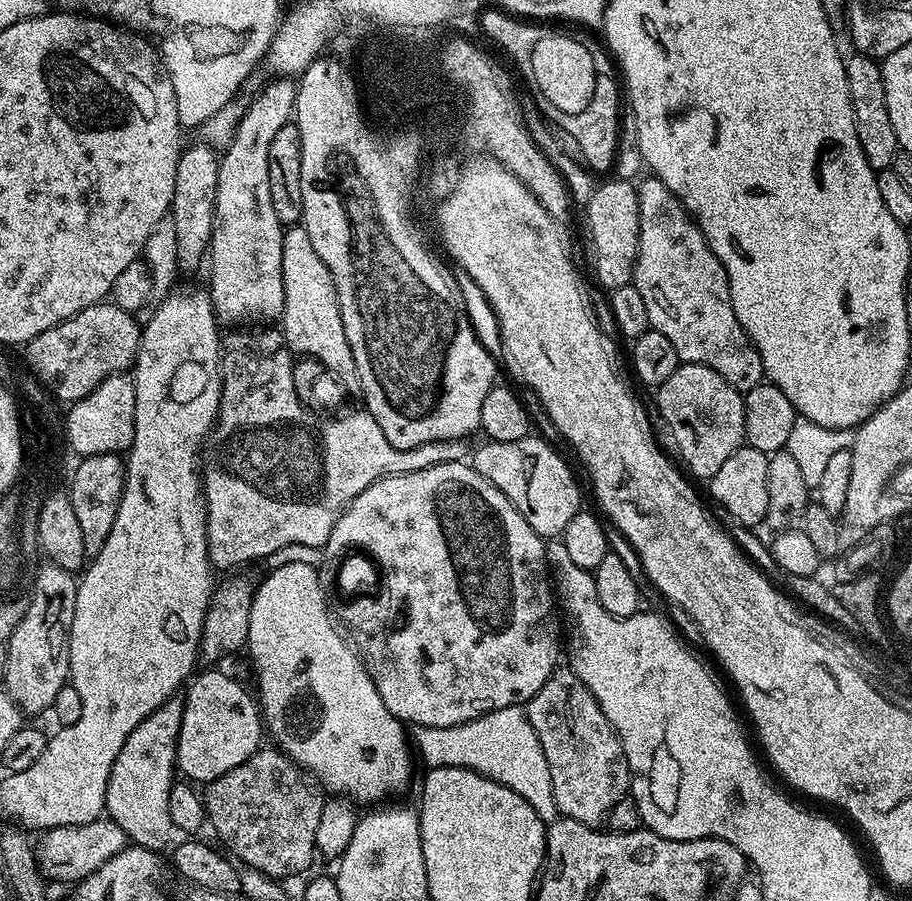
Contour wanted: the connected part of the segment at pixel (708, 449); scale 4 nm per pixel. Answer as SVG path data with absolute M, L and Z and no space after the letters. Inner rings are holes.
M681 363L680 367L655 389L656 408L672 431L672 440L684 459L683 467L704 482L718 474L722 462L745 443L744 397L725 376L719 376L705 364Z

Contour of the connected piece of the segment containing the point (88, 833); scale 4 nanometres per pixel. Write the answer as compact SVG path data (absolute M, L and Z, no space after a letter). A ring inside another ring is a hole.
M101 818L94 822L86 822L78 826L58 826L49 828L43 833L44 845L41 843L38 848L38 861L41 873L49 881L52 880L72 880L79 882L86 879L90 874L94 874L114 854L118 854L129 843L128 836L110 818Z

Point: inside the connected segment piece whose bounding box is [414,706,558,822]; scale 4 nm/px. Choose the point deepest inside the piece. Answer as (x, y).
(502, 746)

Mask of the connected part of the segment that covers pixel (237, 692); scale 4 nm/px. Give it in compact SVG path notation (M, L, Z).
M202 672L187 687L188 698L182 702L184 718L180 742L176 747L179 771L183 775L185 772L189 776L185 777L192 782L211 782L222 778L222 774L234 770L234 766L242 766L246 758L262 747L262 712L253 693L251 696L234 677L224 672Z

